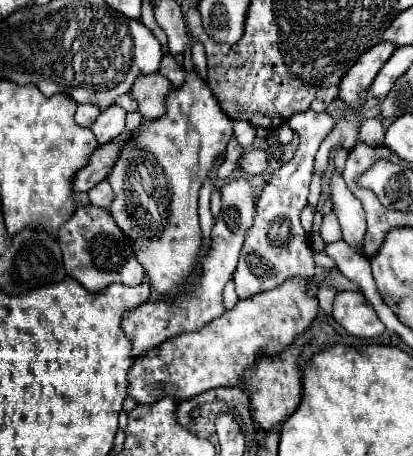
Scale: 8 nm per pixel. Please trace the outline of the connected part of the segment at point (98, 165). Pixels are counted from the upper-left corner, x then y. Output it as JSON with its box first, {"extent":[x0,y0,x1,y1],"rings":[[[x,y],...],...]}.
{"extent":[72,132,130,192],"rings":[[[124,132],[116,140],[104,144],[104,146],[98,146],[96,152],[90,154],[88,164],[82,166],[74,174],[74,178],[72,178],[72,190],[74,192],[88,192],[94,184],[102,182],[108,176],[108,172],[110,172],[110,168],[114,164],[114,158],[116,158],[116,154],[120,150],[120,146],[124,142],[128,142],[128,140],[130,140],[130,134]]]}

